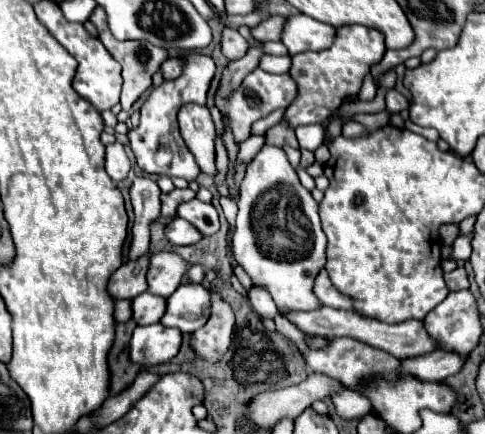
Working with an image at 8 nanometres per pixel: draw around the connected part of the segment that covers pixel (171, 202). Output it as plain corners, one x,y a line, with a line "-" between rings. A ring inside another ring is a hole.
173,190
169,194
161,194
161,202
163,202
163,216
165,218
175,218
177,216
177,206
181,202
187,202
193,199
195,192
187,190

